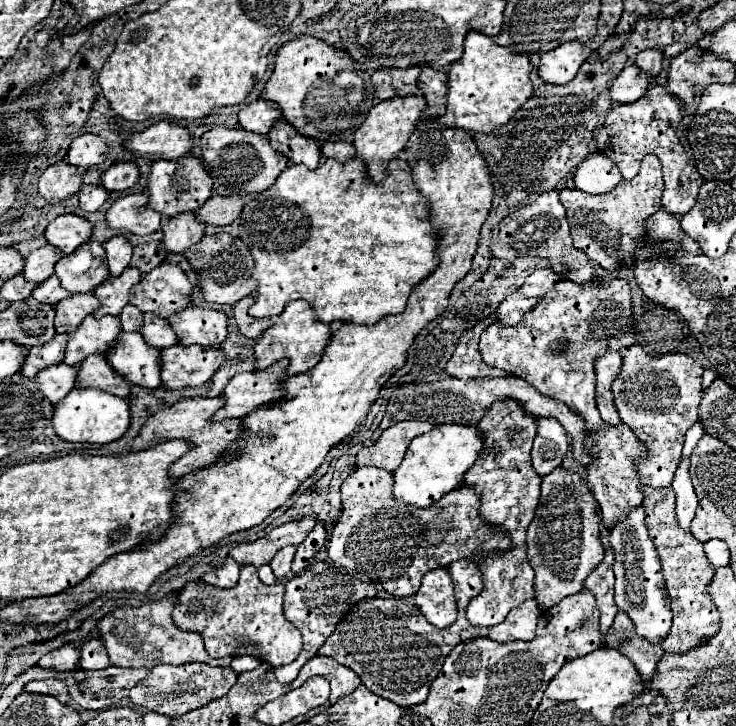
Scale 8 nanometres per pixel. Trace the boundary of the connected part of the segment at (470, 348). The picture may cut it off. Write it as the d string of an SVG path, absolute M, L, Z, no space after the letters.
M495 315L479 320L471 330L467 330L461 336L461 340L459 340L459 344L457 344L457 348L455 348L451 360L447 362L447 368L445 368L445 372L449 376L459 378L459 380L475 380L475 378L491 378L491 376L493 378L510 376L504 370L489 368L483 362L479 346L477 346L481 332L485 328L488 328L494 321Z

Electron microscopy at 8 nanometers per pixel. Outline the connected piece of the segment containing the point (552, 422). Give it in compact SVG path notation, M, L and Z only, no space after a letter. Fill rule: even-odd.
M537 418L537 438L533 442L533 468L539 476L553 472L569 452L569 436L555 418Z

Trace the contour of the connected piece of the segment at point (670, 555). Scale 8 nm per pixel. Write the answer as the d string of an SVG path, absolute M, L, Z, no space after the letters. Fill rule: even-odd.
M643 488L643 508L645 508L645 520L649 528L649 538L653 540L661 570L665 576L665 588L669 592L671 600L671 612L673 612L673 626L671 636L663 640L663 650L669 654L685 654L701 644L705 644L711 636L719 630L719 612L709 596L707 586L711 584L715 576L715 566L707 560L703 544L693 538L689 530L681 530L675 520L675 492L673 488Z

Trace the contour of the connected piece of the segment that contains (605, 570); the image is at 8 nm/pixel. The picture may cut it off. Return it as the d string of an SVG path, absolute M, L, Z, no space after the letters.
M607 548L601 568L595 568L585 580L585 588L589 588L595 594L599 610L601 610L601 634L603 636L607 634L607 630L613 624L613 618L619 610L613 600L613 584L615 584L613 568L611 568L613 560L615 560L615 552L611 548Z

